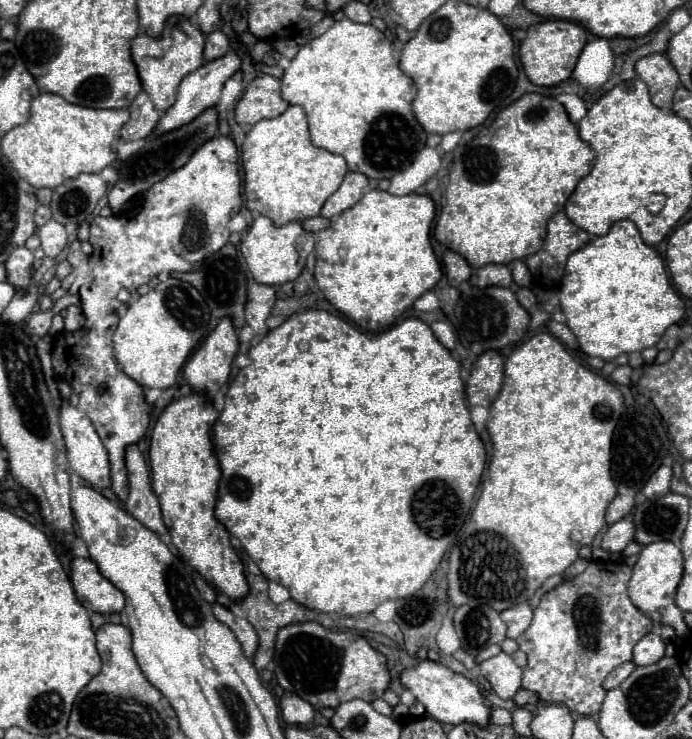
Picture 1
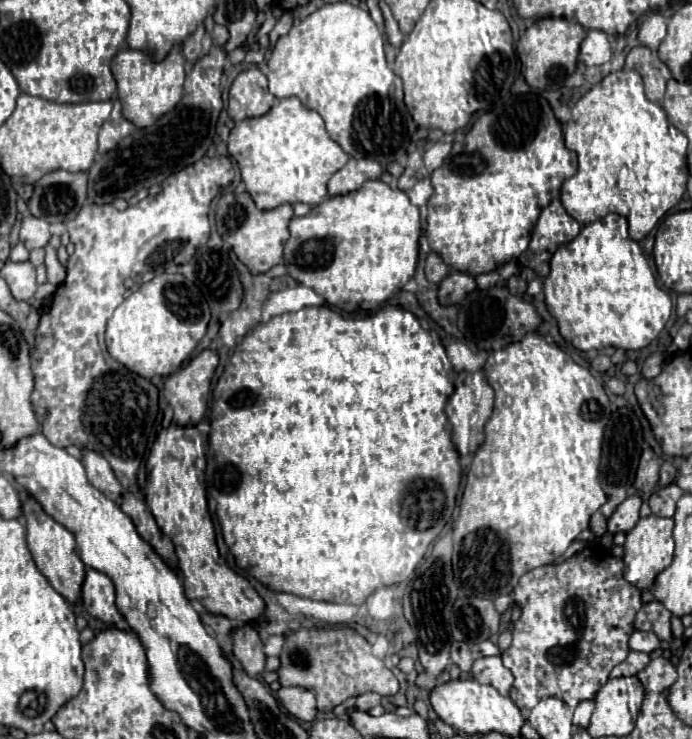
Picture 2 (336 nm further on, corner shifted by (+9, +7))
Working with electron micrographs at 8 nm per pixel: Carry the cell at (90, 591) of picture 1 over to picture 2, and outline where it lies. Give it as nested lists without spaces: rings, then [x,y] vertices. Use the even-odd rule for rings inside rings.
[[[87,569],[81,587],[81,599],[91,617],[101,619],[107,625],[115,625],[117,621],[121,621],[121,615],[115,607],[115,587],[105,573]]]

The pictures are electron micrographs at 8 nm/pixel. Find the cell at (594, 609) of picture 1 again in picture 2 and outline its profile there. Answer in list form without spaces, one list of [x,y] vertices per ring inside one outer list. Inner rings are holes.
[[[583,549],[561,565],[545,565],[525,573],[511,597],[521,607],[521,617],[513,627],[513,643],[501,653],[501,659],[515,675],[509,697],[523,715],[527,715],[525,711],[531,711],[545,697],[557,697],[571,709],[581,701],[595,699],[599,687],[609,679],[609,671],[625,661],[629,653],[627,641],[635,629],[635,615],[643,607],[641,593],[623,579],[623,559],[593,549]]]

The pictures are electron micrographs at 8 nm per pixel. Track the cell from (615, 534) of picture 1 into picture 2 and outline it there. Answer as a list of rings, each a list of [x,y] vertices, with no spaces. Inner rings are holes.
[[[637,495],[627,497],[617,509],[615,513],[609,517],[607,521],[607,531],[609,533],[627,533],[635,527],[635,523],[639,521],[639,507],[641,507],[641,499]]]

